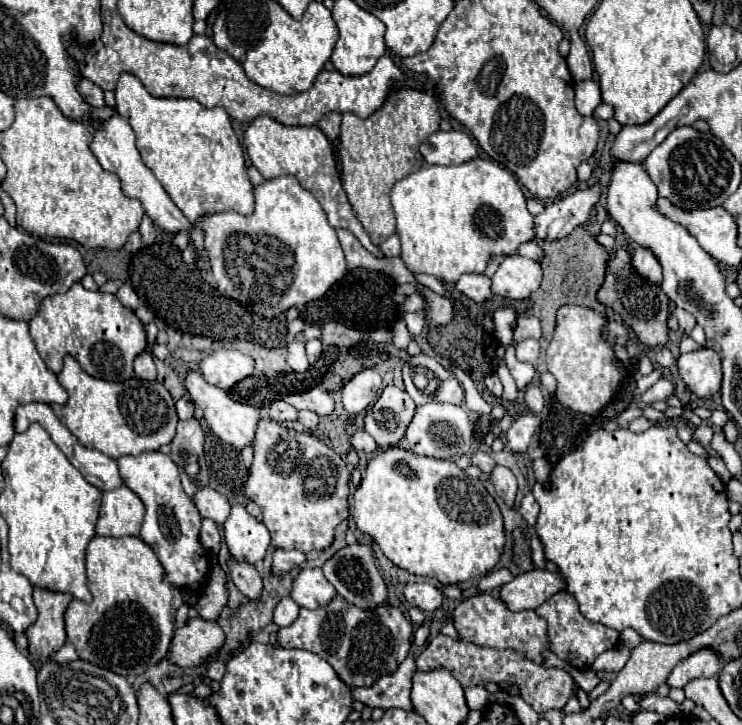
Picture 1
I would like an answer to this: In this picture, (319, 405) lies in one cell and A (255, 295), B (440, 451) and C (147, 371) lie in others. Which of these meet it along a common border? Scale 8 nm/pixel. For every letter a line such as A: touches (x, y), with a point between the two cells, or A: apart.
A: apart
B: apart
C: apart

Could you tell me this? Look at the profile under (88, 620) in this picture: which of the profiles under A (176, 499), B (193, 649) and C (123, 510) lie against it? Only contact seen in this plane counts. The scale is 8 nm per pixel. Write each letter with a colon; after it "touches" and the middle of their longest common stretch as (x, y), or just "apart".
A: touches (159, 564)
B: touches (170, 642)
C: touches (118, 536)

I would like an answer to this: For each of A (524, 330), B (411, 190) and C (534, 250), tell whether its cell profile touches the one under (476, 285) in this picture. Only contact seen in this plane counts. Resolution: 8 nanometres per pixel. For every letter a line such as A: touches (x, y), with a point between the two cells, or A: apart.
A: apart
B: touches (468, 272)
C: apart

